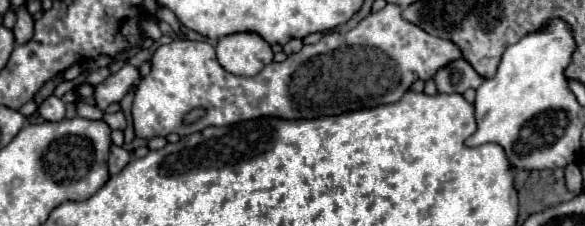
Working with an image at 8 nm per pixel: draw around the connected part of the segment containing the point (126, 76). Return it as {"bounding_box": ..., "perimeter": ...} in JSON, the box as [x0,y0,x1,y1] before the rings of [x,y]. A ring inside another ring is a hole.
{"bounding_box":[96,64,140,110],"perimeter":[[[126,64],[120,72],[108,76],[102,84],[96,86],[96,102],[100,110],[106,110],[106,106],[120,102],[130,90],[132,86],[140,80],[140,70],[136,66]]]}

